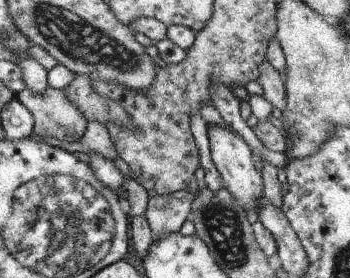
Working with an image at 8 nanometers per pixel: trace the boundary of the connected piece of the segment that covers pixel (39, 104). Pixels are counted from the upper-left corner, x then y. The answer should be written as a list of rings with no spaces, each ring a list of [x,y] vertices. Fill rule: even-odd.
[[[48,87],[44,94],[24,88],[16,95],[18,101],[32,113],[33,133],[44,138],[78,142],[86,132],[87,122],[68,96],[65,89]]]

